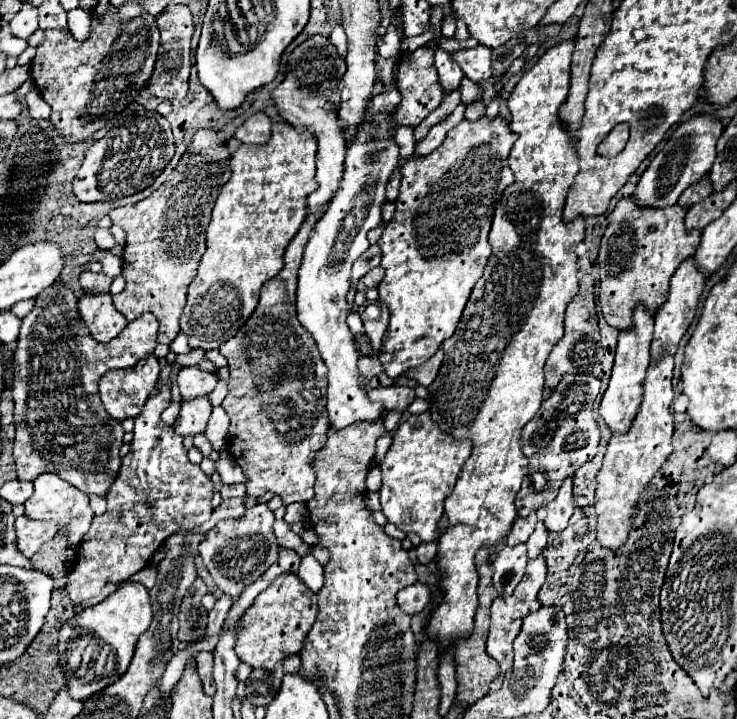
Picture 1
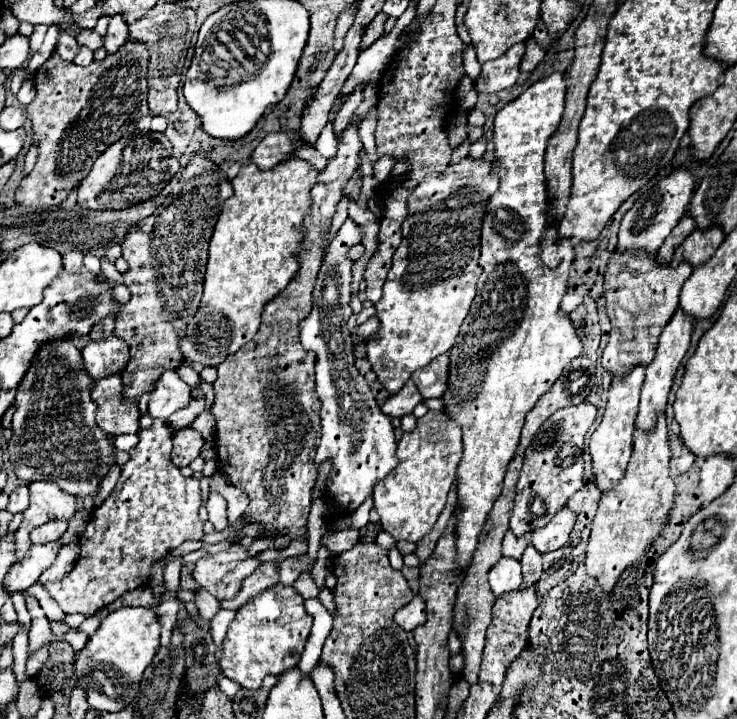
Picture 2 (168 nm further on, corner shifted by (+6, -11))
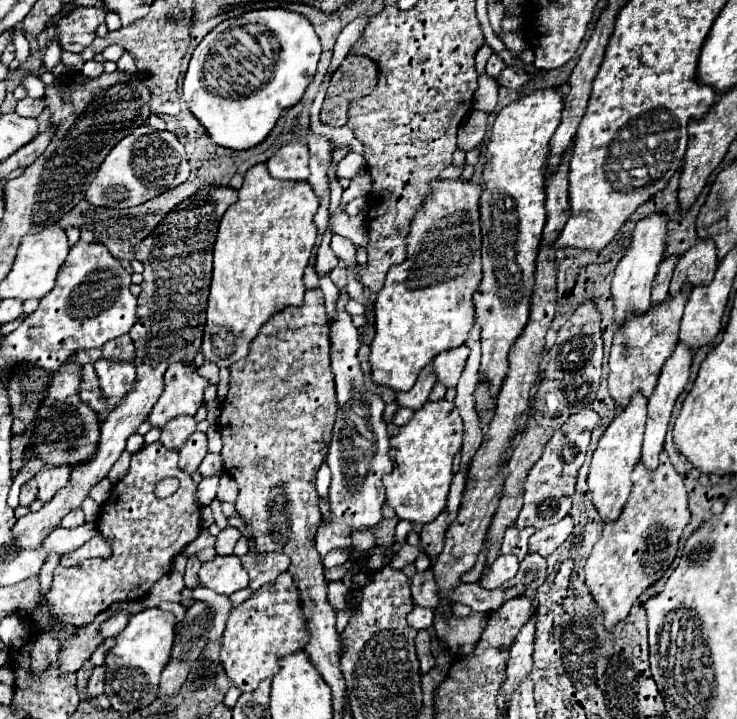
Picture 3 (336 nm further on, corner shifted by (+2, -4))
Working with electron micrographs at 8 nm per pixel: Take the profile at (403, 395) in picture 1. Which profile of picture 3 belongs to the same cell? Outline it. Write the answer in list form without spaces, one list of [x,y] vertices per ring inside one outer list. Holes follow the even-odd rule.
[[[427,365],[425,369],[421,369],[419,379],[415,381],[415,385],[409,391],[397,393],[397,405],[417,411],[427,401],[433,385],[435,385],[435,375],[431,373],[431,365]]]

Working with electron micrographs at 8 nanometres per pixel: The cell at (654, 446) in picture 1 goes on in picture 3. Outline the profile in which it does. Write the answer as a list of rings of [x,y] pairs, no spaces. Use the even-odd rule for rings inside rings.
[[[659,453],[657,469],[647,469],[643,461],[639,461],[633,469],[631,495],[619,519],[603,523],[599,541],[595,543],[585,565],[587,585],[593,599],[603,609],[607,629],[623,621],[629,615],[629,609],[637,601],[637,597],[651,583],[655,583],[673,563],[679,537],[687,523],[687,491],[681,475],[671,465],[667,453]]]

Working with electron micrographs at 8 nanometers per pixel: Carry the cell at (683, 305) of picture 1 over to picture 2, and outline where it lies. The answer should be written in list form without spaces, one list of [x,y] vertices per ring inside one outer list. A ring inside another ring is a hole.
[[[677,310],[675,316],[671,318],[671,322],[665,326],[663,334],[659,336],[659,348],[657,348],[655,360],[647,366],[647,374],[645,374],[645,382],[643,382],[643,390],[641,390],[641,404],[639,404],[639,416],[637,416],[639,430],[653,430],[655,418],[659,418],[665,412],[667,398],[669,398],[669,392],[673,386],[673,378],[691,344],[691,330],[693,330],[693,320],[689,316],[685,316],[681,310]]]

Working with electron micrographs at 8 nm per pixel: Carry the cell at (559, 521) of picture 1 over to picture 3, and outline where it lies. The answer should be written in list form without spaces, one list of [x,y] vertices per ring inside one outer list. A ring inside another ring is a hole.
[[[567,515],[567,517],[563,517],[559,523],[535,531],[535,533],[531,535],[531,539],[529,539],[529,549],[531,549],[533,553],[543,555],[543,557],[551,555],[551,553],[571,535],[573,525],[575,525],[573,517]]]

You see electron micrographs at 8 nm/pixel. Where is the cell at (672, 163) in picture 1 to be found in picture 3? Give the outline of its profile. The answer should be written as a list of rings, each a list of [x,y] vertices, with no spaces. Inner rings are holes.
[[[663,211],[649,213],[647,217],[639,219],[633,229],[633,239],[619,261],[615,275],[613,275],[613,283],[611,283],[611,295],[615,299],[615,325],[617,327],[619,327],[619,321],[623,321],[623,317],[627,317],[627,313],[633,313],[633,311],[643,313],[651,305],[651,283],[657,273],[659,261],[663,259],[663,253],[667,249],[665,241],[667,241],[669,221],[671,221],[669,215],[665,215]]]

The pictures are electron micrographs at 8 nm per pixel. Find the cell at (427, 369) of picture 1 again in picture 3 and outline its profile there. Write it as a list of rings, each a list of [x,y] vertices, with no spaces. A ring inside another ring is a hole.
[[[465,345],[439,353],[439,357],[435,357],[435,361],[431,363],[433,373],[437,375],[437,383],[445,387],[455,387],[465,369],[467,355],[469,355],[469,349]]]

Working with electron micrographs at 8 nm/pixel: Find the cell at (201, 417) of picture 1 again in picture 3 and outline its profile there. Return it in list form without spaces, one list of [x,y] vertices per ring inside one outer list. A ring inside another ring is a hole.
[[[195,431],[191,437],[187,437],[187,441],[179,449],[179,467],[185,473],[193,475],[205,455],[207,455],[207,437],[205,433]]]

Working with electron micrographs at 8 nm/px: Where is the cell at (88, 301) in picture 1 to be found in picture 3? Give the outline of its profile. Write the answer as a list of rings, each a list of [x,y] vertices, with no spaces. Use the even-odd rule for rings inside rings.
[[[99,357],[93,363],[97,375],[99,375],[99,385],[109,397],[111,409],[125,397],[127,391],[131,391],[131,385],[135,381],[135,365],[133,361],[117,361],[117,359],[105,359]]]

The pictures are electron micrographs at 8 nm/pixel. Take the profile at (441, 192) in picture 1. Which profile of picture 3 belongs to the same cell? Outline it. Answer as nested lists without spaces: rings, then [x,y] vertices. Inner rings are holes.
[[[433,179],[431,193],[411,221],[407,235],[407,259],[389,269],[385,287],[375,301],[375,337],[371,341],[373,381],[395,391],[409,391],[415,385],[419,371],[433,361],[441,351],[465,343],[475,323],[473,295],[481,281],[481,227],[479,227],[479,199],[483,187],[463,179]]]

